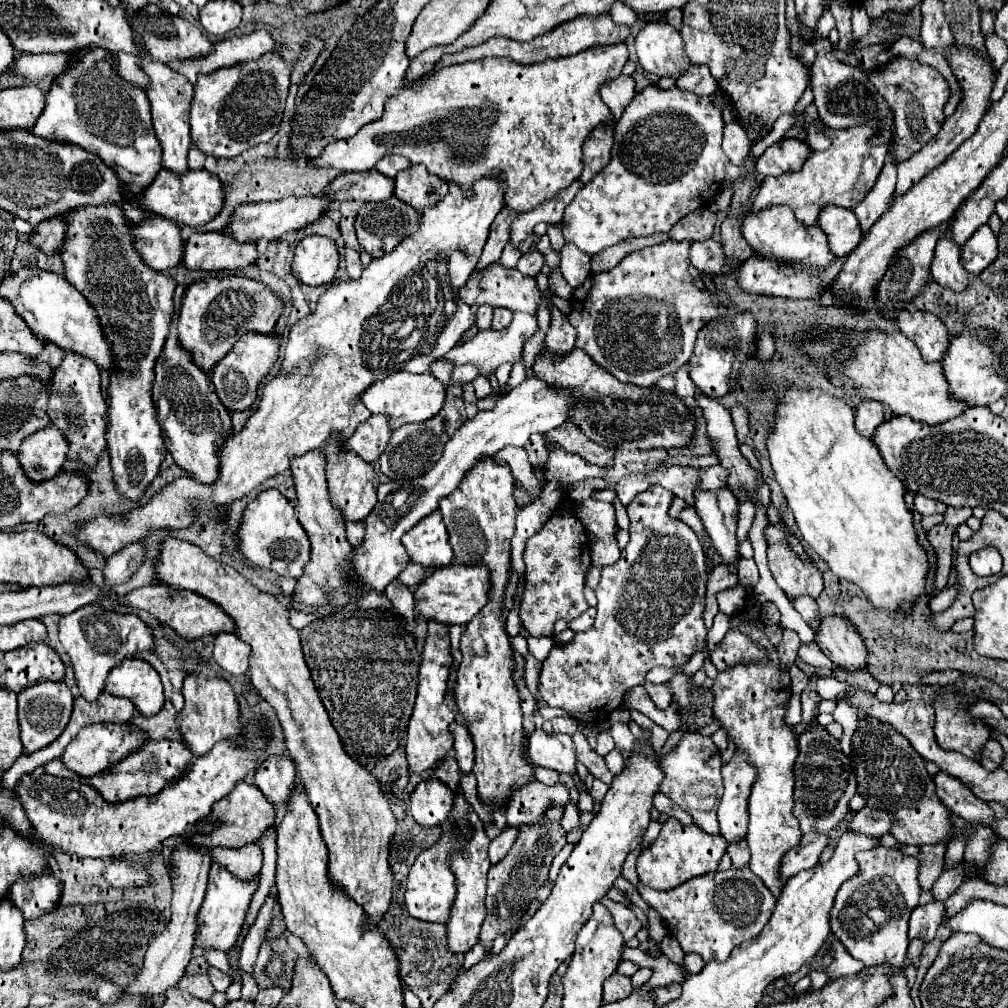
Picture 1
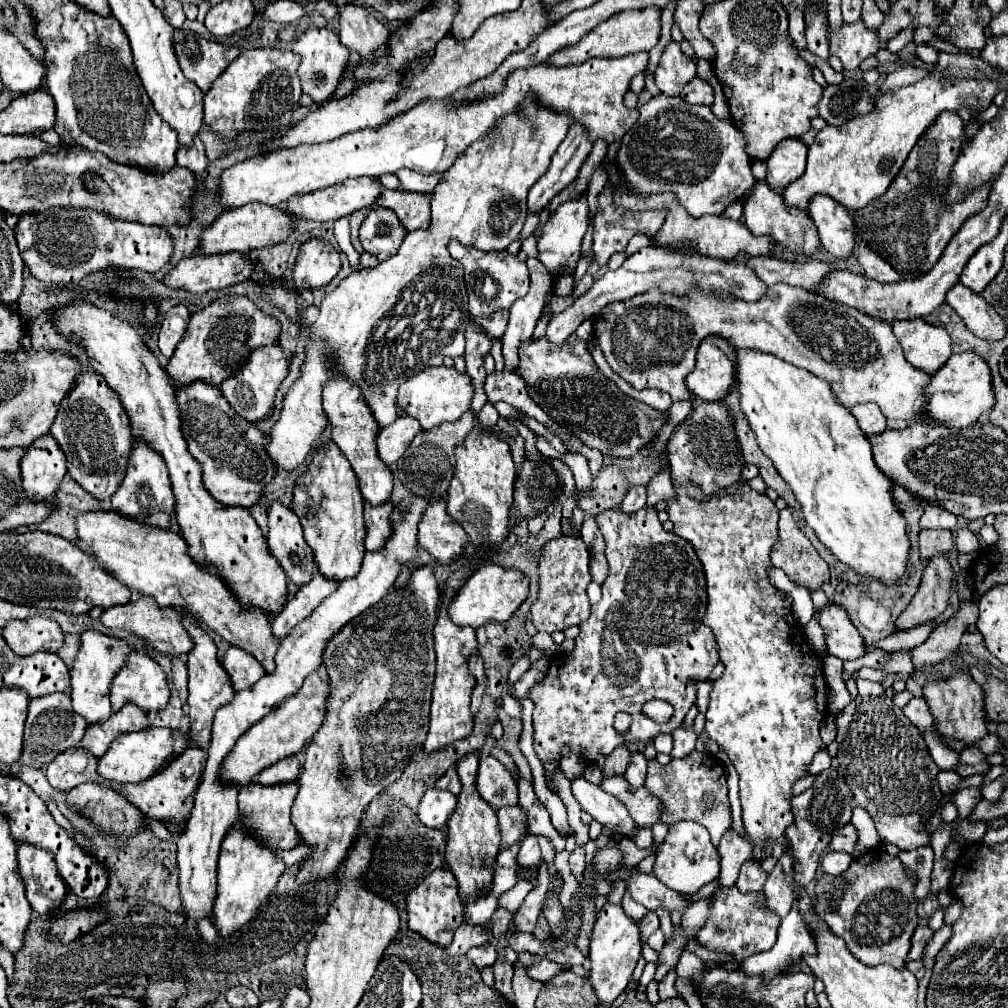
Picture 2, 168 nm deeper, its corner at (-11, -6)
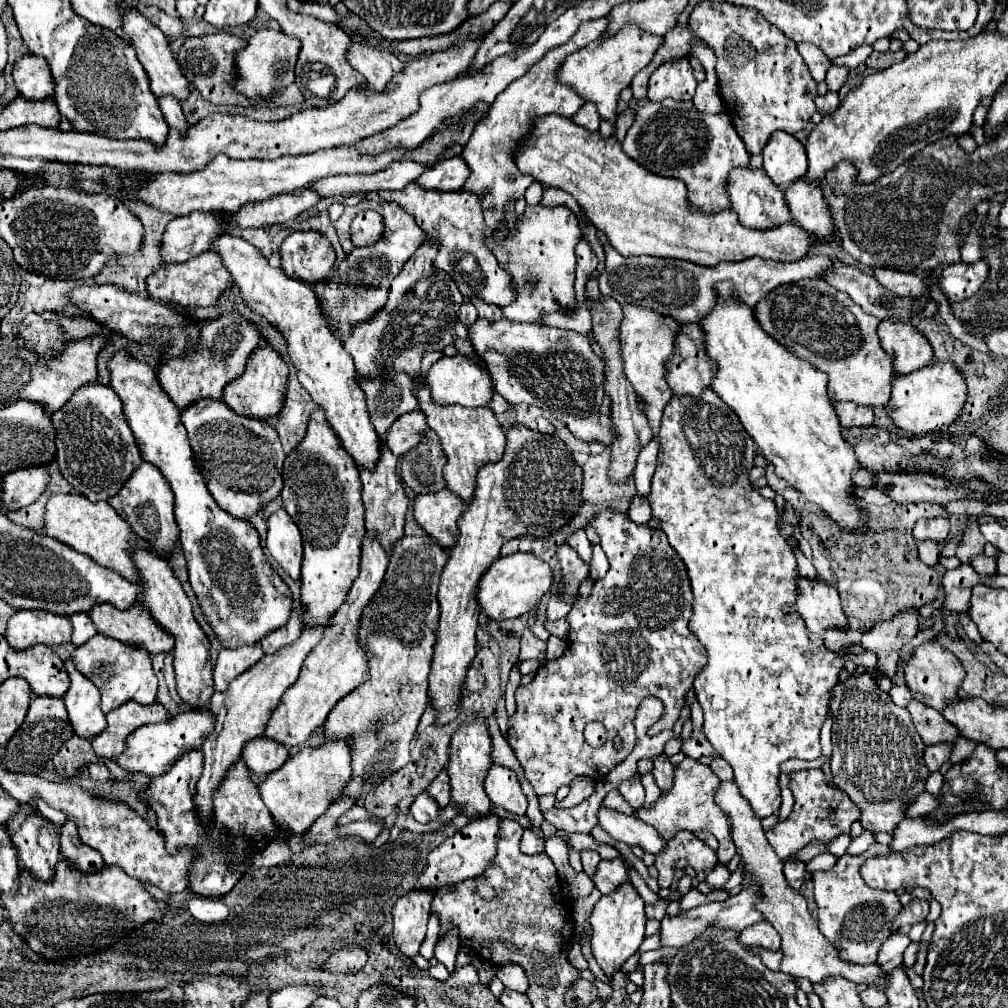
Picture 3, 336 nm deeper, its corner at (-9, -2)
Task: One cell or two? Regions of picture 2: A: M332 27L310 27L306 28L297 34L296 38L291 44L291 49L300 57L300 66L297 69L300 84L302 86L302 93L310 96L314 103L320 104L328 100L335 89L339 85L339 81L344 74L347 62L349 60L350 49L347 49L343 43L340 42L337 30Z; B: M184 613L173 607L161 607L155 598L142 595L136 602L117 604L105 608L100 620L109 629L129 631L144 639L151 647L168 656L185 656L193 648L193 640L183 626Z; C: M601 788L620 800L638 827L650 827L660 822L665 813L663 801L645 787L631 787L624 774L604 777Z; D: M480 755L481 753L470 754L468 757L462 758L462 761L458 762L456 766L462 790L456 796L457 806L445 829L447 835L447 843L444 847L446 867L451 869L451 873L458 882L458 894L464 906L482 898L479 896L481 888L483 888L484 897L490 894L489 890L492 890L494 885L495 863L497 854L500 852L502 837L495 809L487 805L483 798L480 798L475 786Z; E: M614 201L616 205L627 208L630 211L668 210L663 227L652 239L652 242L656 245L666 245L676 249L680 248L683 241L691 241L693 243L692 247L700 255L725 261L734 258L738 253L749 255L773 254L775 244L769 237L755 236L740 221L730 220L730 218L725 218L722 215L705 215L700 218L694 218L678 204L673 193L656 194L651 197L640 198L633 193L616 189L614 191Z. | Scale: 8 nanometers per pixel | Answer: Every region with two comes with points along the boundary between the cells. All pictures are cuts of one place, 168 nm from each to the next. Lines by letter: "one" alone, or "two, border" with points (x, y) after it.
A: one
B: one
C: one
D: one
E: one

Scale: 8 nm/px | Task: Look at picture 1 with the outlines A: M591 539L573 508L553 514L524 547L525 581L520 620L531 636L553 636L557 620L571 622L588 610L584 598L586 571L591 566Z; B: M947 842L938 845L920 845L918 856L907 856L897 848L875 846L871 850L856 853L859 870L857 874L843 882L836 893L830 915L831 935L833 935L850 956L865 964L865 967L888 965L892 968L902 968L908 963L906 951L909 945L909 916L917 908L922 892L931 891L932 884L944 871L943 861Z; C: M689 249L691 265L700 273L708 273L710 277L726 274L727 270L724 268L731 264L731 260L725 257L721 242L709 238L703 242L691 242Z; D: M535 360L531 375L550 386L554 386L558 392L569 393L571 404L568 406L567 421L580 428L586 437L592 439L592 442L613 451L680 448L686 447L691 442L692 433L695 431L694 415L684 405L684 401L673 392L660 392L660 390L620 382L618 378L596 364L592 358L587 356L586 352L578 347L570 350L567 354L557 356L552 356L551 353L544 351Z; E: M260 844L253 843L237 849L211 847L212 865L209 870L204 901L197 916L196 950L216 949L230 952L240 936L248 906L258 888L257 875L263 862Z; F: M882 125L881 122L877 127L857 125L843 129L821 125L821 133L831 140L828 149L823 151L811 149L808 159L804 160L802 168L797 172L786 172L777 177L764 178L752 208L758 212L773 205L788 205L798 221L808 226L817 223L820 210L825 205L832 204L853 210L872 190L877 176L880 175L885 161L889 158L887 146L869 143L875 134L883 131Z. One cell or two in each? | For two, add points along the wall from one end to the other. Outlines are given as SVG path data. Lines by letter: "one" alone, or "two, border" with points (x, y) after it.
A: one
B: two, border (914, 857), (919, 863), (917, 882), (922, 891)
C: one
D: one
E: two, border (213, 861), (217, 861), (229, 871), (242, 878), (248, 878), (253, 874), (256, 875)
F: one

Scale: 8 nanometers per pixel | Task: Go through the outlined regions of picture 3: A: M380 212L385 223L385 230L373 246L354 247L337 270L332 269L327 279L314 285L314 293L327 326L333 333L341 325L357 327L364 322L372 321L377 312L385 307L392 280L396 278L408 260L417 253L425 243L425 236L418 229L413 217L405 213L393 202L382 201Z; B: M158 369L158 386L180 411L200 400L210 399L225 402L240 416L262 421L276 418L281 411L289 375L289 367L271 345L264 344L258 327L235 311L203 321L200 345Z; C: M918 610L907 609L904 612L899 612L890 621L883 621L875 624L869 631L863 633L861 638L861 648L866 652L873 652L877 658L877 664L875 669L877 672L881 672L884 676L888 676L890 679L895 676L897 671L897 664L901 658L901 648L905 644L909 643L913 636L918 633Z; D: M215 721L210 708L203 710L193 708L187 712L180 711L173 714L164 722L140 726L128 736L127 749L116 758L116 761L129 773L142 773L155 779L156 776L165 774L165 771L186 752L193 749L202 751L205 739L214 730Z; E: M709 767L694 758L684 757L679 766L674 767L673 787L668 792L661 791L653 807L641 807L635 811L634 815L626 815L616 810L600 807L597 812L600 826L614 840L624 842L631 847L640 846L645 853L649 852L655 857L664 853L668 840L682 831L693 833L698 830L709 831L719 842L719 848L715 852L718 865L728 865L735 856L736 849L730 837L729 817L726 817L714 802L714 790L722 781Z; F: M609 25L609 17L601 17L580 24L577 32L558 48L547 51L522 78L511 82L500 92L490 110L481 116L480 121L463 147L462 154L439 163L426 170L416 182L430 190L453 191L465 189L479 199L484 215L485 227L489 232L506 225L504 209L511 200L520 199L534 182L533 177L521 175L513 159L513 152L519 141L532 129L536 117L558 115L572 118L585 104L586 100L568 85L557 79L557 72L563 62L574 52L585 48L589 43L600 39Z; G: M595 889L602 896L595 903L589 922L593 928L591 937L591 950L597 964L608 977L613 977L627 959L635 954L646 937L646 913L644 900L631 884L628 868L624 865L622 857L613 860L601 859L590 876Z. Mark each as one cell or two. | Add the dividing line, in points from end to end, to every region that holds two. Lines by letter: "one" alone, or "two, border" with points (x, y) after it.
A: one
B: two, border (263, 343), (248, 356), (240, 376), (233, 379), (223, 389), (222, 400)
C: one
D: one
E: two, border (635, 813), (651, 826), (667, 841)
F: two, border (460, 155), (470, 170), (463, 186), (464, 188)
G: two, border (629, 881), (623, 881), (611, 893), (602, 895)

